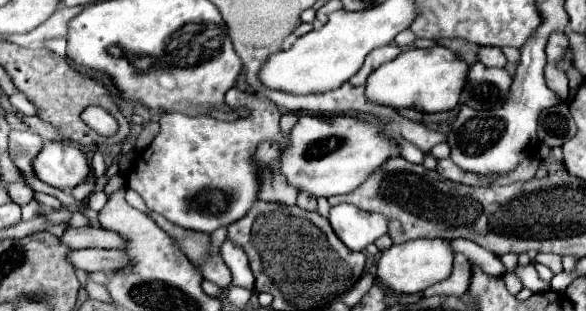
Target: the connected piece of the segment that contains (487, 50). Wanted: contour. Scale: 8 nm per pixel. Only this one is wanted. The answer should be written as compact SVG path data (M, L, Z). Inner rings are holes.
M481 46L477 50L477 58L479 62L483 62L485 66L497 66L497 68L503 68L507 64L507 58L503 54L501 48L491 48L491 46Z

